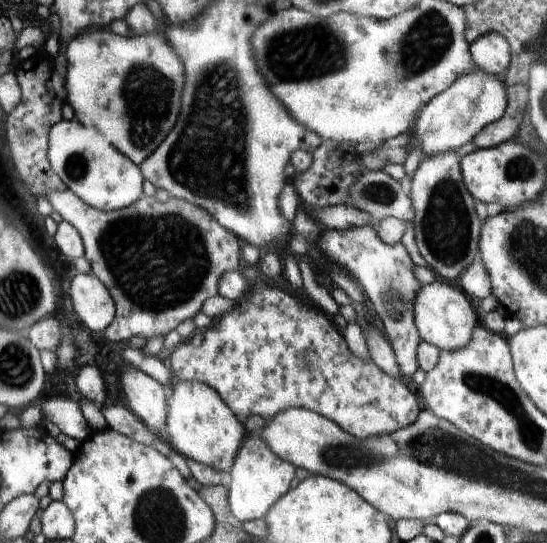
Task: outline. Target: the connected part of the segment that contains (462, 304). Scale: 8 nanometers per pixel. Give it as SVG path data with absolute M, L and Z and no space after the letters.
M439 280L421 286L414 298L414 319L421 334L421 340L436 346L439 350L454 351L466 346L471 340L475 325L481 321L476 308L471 306L467 294Z

